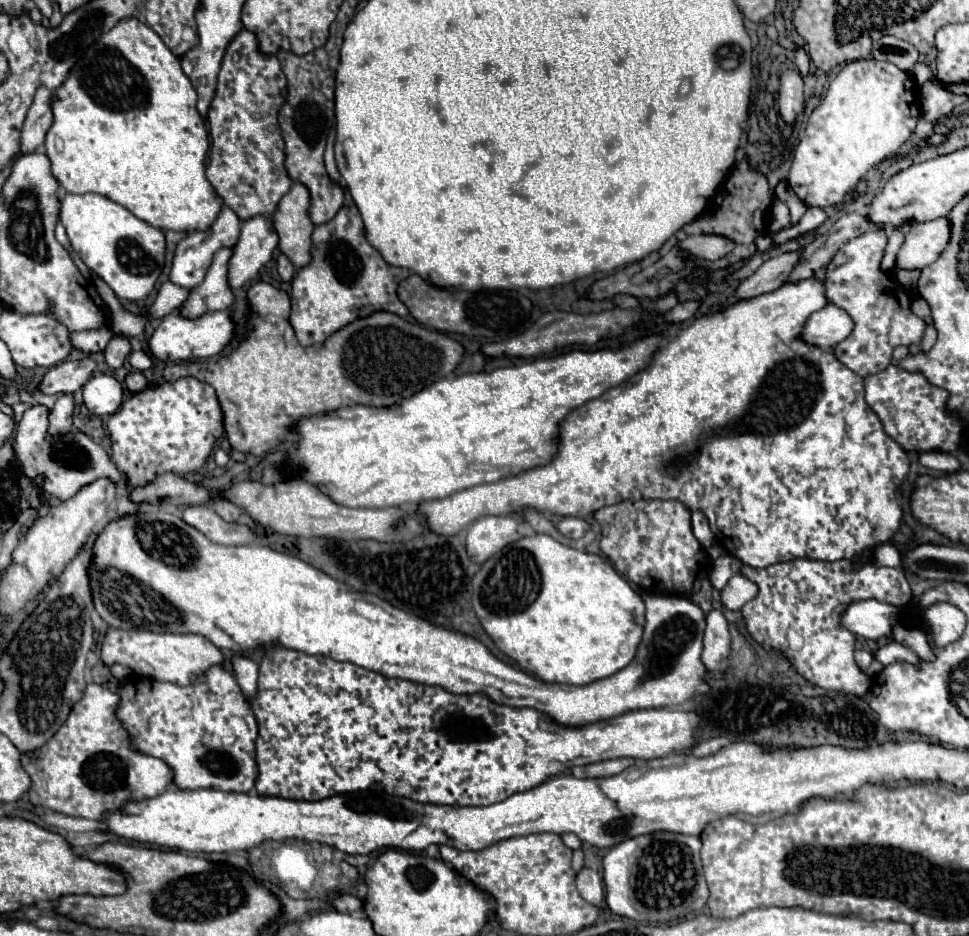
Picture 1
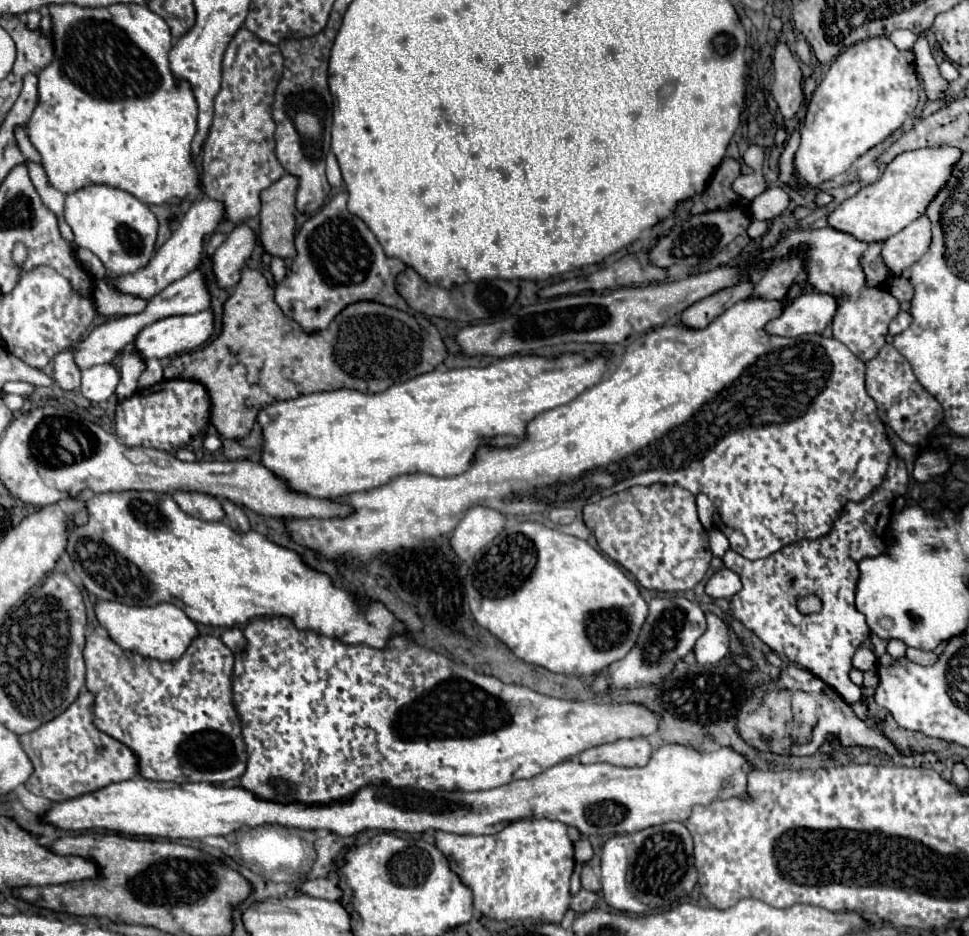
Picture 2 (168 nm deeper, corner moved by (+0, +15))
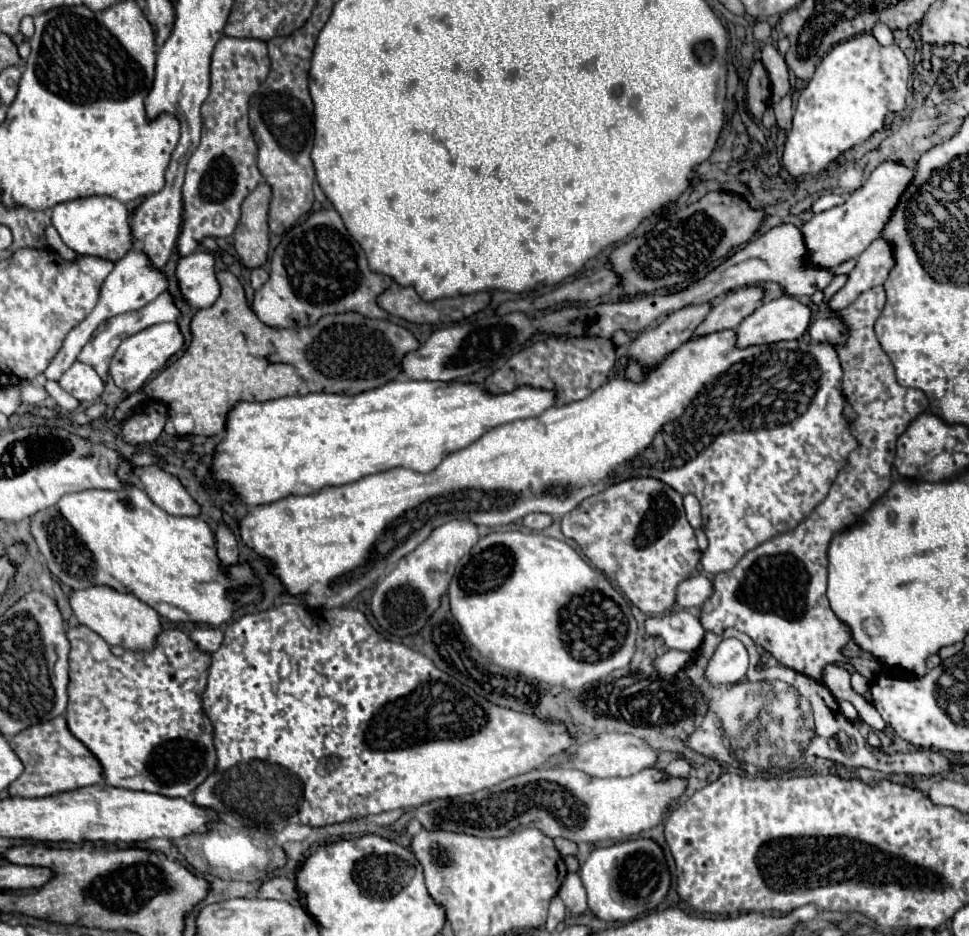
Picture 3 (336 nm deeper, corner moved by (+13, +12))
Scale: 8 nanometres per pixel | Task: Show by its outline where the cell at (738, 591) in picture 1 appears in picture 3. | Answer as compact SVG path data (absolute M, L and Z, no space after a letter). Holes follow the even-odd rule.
M692 576L688 580L684 580L678 586L676 592L676 602L684 608L692 608L692 606L702 606L714 592L714 584L712 580L708 580L706 576Z

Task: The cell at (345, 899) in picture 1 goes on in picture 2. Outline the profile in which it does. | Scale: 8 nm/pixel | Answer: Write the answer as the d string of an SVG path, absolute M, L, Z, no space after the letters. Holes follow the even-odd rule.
M307 879L299 885L299 891L309 897L317 897L317 899L341 901L341 889L331 879Z

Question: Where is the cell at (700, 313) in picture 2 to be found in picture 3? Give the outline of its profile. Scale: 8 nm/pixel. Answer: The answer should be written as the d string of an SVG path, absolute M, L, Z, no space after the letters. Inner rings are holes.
M694 304L694 306L680 308L680 310L672 312L672 314L668 314L668 318L666 318L662 324L658 324L656 328L642 332L642 334L632 342L632 346L630 346L630 350L628 350L630 364L628 364L628 368L626 368L626 376L628 376L630 380L642 380L642 376L644 376L646 370L650 370L652 366L660 364L660 362L664 360L664 356L668 356L672 350L676 350L680 344L684 344L686 340L692 338L694 330L696 330L698 324L702 324L702 320L708 316L710 308L712 308L712 304Z

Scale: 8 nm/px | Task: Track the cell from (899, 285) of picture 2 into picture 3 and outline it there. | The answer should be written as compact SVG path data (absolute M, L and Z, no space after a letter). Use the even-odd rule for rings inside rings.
M874 286L840 310L840 318L850 328L850 338L844 346L834 346L844 370L844 396L858 414L856 424L850 424L850 428L860 448L850 454L846 468L838 474L826 500L818 504L814 512L796 526L796 530L760 544L750 550L734 570L714 576L714 594L704 602L700 616L704 630L722 634L726 628L736 628L748 634L754 644L768 650L782 666L816 682L824 682L824 668L840 662L844 658L842 648L852 640L850 628L832 612L824 598L828 580L828 546L836 534L846 530L846 524L862 522L872 504L890 490L896 440L918 414L928 410L928 400L922 390L902 388L898 384L894 366L876 340L874 324L884 302L884 288Z

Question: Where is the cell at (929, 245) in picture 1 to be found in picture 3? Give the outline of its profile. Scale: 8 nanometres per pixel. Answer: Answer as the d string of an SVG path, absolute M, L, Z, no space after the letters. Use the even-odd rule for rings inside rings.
M886 238L874 240L860 256L856 268L850 272L850 280L842 290L838 290L828 306L834 312L840 312L848 304L852 304L860 292L880 286L886 282L890 270L894 268L894 244L888 242Z

